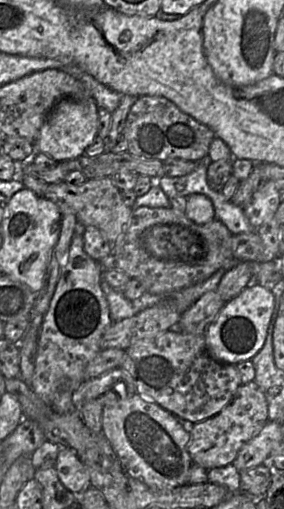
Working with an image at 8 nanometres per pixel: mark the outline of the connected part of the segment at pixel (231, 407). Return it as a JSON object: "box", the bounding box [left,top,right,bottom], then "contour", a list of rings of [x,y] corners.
{"box":[188,380,268,470],"contour":[[[254,380],[242,384],[232,401],[218,414],[194,423],[188,445],[193,464],[202,466],[207,470],[232,464],[240,449],[255,437],[268,421],[267,399],[258,384]]]}

